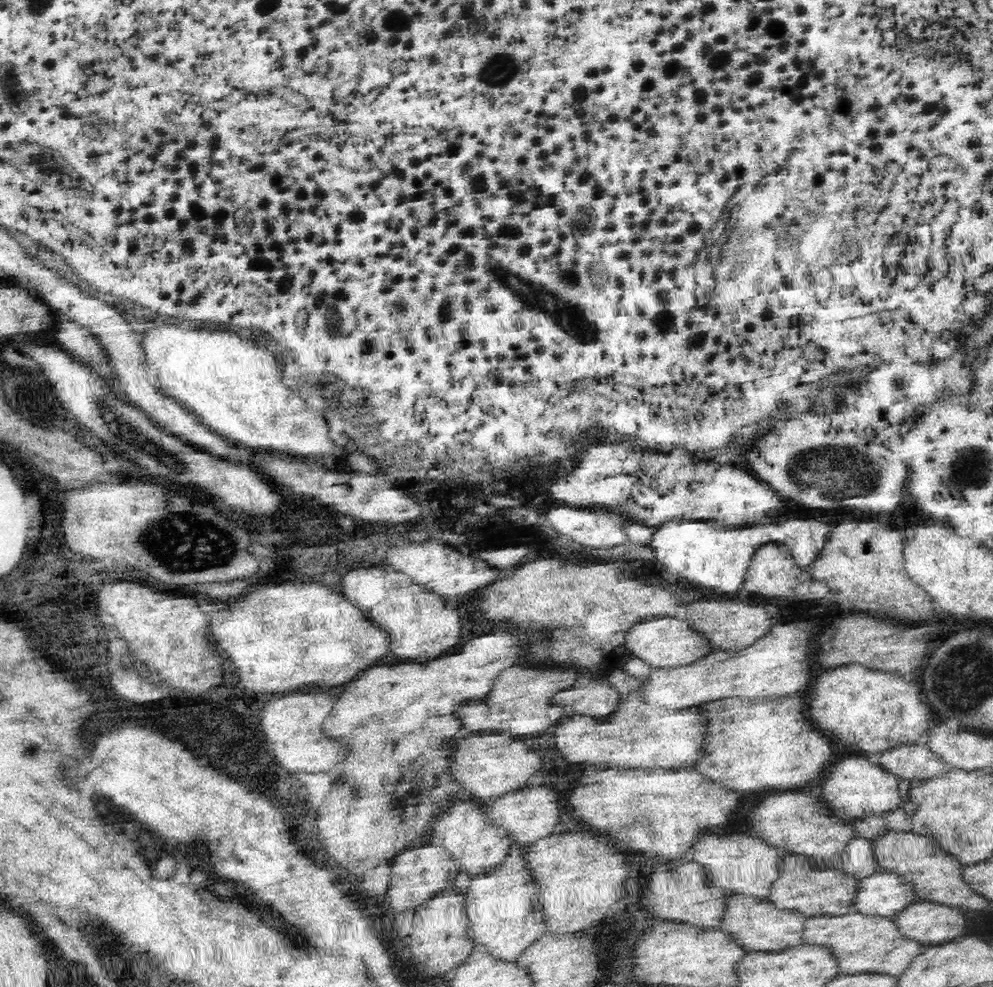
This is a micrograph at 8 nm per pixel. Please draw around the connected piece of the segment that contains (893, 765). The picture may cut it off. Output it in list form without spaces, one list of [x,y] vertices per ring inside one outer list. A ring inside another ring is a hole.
[[[906,744],[896,746],[882,756],[874,758],[878,768],[888,774],[894,774],[898,780],[928,780],[946,774],[942,760],[934,756],[926,744]]]

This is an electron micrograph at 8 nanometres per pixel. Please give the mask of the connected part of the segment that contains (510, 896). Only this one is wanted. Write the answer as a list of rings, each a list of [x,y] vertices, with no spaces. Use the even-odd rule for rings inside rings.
[[[510,844],[510,854],[500,864],[498,870],[492,874],[476,876],[466,896],[466,940],[474,948],[484,948],[496,964],[512,964],[516,962],[536,940],[546,936],[544,928],[544,916],[538,910],[536,894],[538,890],[530,882],[526,864],[524,864],[524,852],[528,848],[522,848],[518,844]]]

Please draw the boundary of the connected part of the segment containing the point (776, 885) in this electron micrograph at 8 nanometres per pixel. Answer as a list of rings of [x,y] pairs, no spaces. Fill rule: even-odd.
[[[782,854],[782,864],[778,868],[778,878],[772,882],[770,894],[766,896],[766,902],[772,904],[778,910],[786,912],[798,912],[802,918],[818,918],[818,916],[846,916],[850,914],[852,896],[856,892],[856,884],[860,880],[854,880],[846,876],[844,872],[838,872],[836,868],[816,868],[808,862],[806,856],[792,856]]]

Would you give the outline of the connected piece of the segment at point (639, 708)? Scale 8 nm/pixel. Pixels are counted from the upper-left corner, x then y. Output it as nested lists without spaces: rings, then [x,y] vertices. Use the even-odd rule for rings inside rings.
[[[616,668],[608,674],[608,682],[618,690],[620,702],[606,722],[590,716],[564,718],[554,730],[554,746],[562,752],[562,758],[570,764],[598,764],[602,768],[678,768],[696,760],[702,742],[704,722],[696,714],[696,708],[688,710],[664,710],[646,706],[640,702],[640,680]]]

